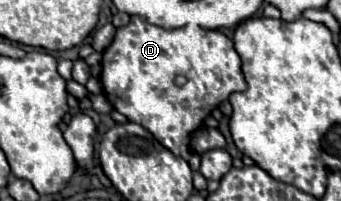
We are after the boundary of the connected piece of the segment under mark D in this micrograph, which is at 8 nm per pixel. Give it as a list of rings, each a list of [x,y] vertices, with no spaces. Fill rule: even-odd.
[[[132,19],[130,25],[120,27],[120,29],[116,31],[114,41],[112,41],[112,45],[106,49],[104,59],[102,59],[102,75],[100,75],[100,81],[104,83],[106,97],[114,103],[114,107],[116,107],[120,113],[124,113],[130,121],[134,121],[134,123],[146,127],[164,147],[168,147],[172,153],[176,153],[176,155],[180,155],[180,157],[184,157],[184,159],[190,157],[190,139],[192,139],[192,133],[194,133],[198,127],[204,125],[204,119],[218,107],[218,103],[224,101],[224,99],[228,99],[230,93],[234,93],[234,91],[244,91],[244,89],[246,89],[246,81],[244,81],[244,75],[242,75],[242,61],[240,61],[238,53],[234,51],[232,41],[230,41],[224,33],[220,33],[220,31],[208,31],[208,29],[200,29],[200,27],[182,27],[182,29],[172,29],[172,31],[168,31],[168,29],[162,29],[162,27],[154,27],[154,25],[146,23],[144,19]],[[178,75],[182,75],[182,77],[186,79],[184,85],[176,85],[176,83],[174,83]]]

